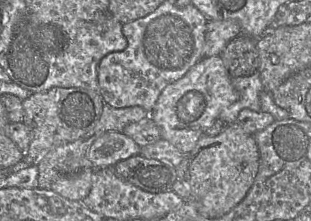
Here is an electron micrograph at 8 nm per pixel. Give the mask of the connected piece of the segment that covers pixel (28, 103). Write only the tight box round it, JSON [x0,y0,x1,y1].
[22,87,104,165]

